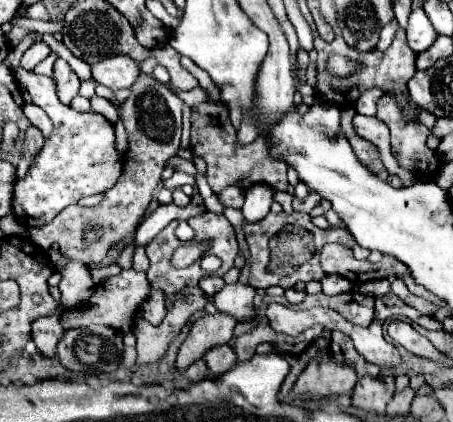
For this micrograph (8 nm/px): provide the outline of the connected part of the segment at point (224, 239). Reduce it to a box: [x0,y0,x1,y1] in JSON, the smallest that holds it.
[187,210,239,276]

